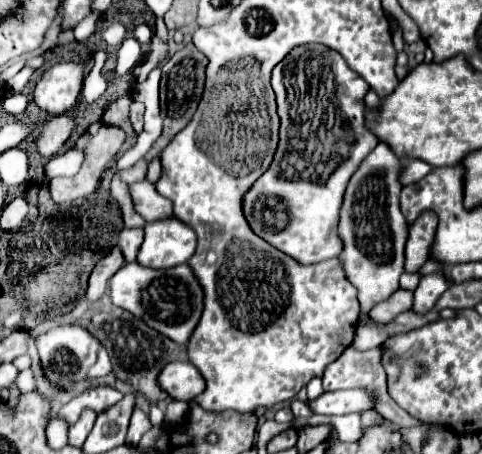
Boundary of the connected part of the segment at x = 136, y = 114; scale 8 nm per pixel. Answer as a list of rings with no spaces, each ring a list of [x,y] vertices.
[[[133,101],[130,105],[130,121],[136,134],[143,131],[143,112],[145,112],[145,106],[141,102]]]

